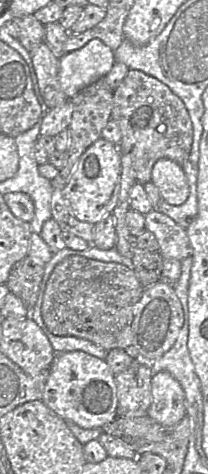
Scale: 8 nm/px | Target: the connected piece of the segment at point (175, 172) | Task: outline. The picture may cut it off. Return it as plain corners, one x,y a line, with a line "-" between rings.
159,159
152,168
151,182
158,188
161,198
170,205
180,206
189,196
189,185
182,167
170,159

